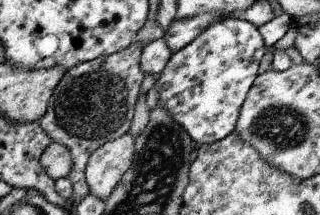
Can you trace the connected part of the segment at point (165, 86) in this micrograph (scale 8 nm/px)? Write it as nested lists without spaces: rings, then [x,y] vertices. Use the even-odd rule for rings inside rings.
[[[225,17],[211,23],[198,34],[193,42],[174,52],[165,68],[156,77],[155,88],[159,94],[158,104],[194,140],[196,146],[212,145],[234,132],[241,105],[259,74],[259,62],[265,54],[266,46],[258,27],[235,17]]]

